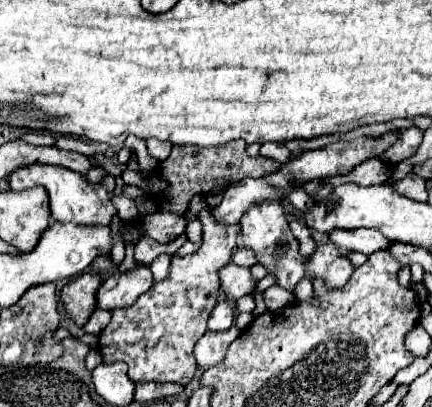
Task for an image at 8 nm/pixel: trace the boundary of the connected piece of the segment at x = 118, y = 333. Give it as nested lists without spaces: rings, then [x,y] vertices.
[[[206,206],[198,218],[204,224],[200,250],[188,256],[172,256],[168,276],[144,292],[132,306],[116,308],[112,312],[110,324],[100,334],[98,350],[104,358],[104,364],[118,360],[126,362],[132,382],[148,380],[186,386],[198,370],[194,344],[206,332],[208,316],[218,302],[218,270],[230,262],[240,234],[238,224],[230,228],[218,224],[210,212],[210,206]]]

